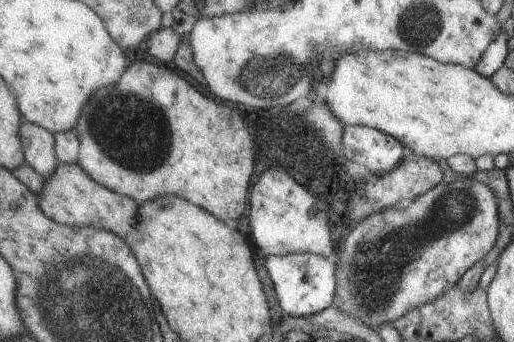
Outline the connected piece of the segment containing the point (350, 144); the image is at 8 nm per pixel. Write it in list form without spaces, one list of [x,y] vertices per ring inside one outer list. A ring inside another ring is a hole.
[[[344,124],[341,152],[347,161],[374,175],[388,173],[405,160],[400,142],[366,126]]]

